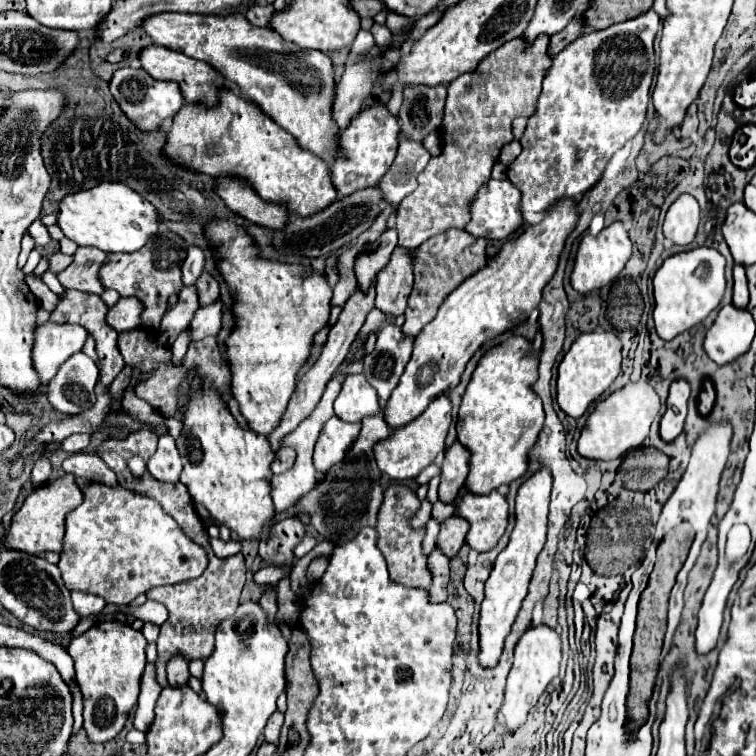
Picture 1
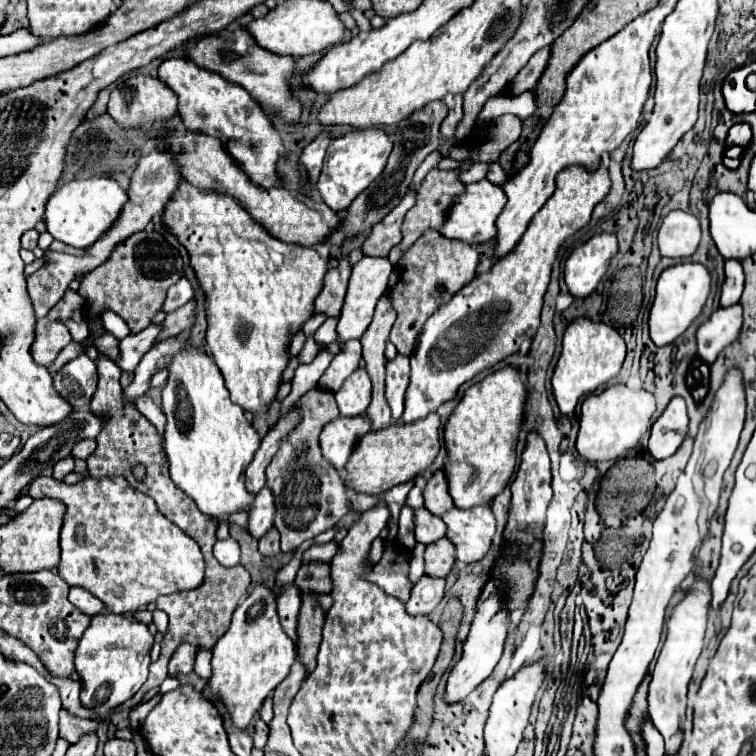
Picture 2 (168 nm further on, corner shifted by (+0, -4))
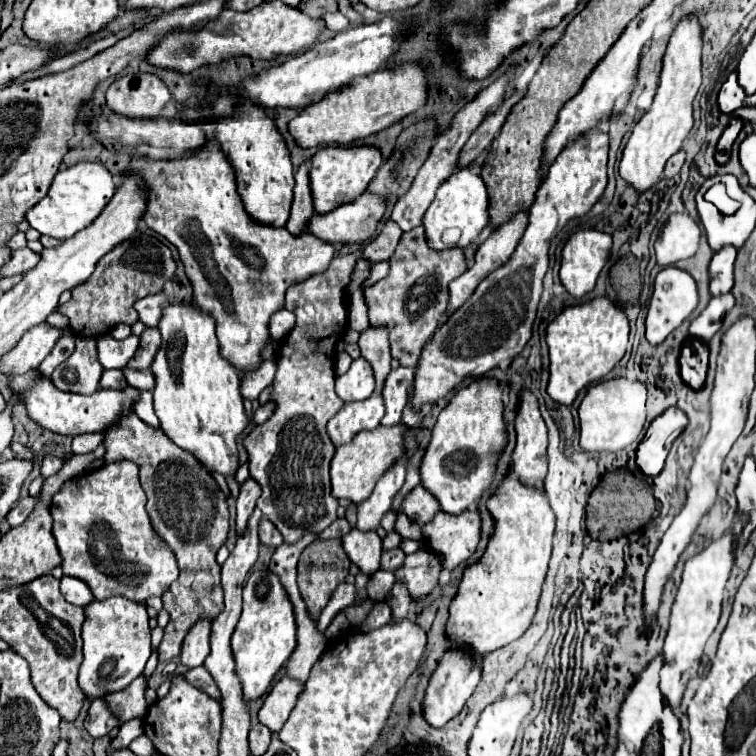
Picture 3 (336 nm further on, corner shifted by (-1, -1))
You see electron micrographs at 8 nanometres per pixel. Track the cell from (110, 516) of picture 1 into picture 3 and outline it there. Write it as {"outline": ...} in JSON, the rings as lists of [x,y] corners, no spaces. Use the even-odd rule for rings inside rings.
{"outline":[[[132,461],[106,463],[100,469],[86,471],[84,475],[66,481],[62,489],[52,497],[50,505],[50,513],[54,519],[52,535],[62,555],[64,575],[82,579],[96,599],[120,595],[142,603],[152,595],[160,597],[178,579],[178,565],[174,561],[174,555],[170,555],[170,549],[166,549],[166,543],[154,533],[144,505],[146,495],[140,487],[138,465],[134,465]]]}

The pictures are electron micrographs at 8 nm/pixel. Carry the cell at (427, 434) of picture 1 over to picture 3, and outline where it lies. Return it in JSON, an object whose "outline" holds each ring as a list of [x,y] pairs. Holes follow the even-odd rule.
{"outline":[[[378,425],[372,431],[360,431],[350,443],[336,447],[332,465],[330,465],[330,483],[332,483],[332,495],[336,499],[348,499],[352,503],[360,503],[366,497],[370,497],[378,477],[386,473],[388,465],[394,465],[398,457],[402,457],[402,437],[406,427],[382,427]]]}

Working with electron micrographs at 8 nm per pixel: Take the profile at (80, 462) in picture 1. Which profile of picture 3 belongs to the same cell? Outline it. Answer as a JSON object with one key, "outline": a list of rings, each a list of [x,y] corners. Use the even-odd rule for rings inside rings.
{"outline":[[[46,455],[42,459],[42,465],[40,465],[40,473],[42,477],[50,477],[50,475],[56,475],[60,469],[62,469],[62,459],[56,457],[56,455]]]}

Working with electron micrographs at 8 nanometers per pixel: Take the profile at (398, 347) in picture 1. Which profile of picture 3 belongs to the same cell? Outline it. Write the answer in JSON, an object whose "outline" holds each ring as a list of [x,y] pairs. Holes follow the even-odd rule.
{"outline":[[[398,367],[394,369],[384,383],[384,405],[386,415],[382,417],[380,425],[398,425],[402,419],[402,411],[406,407],[408,399],[408,387],[414,383],[414,369],[410,367]]]}

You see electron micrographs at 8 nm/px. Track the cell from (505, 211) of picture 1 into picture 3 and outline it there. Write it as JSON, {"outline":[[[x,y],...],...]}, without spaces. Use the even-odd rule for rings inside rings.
{"outline":[[[462,169],[454,173],[450,179],[446,179],[428,207],[428,211],[422,217],[422,227],[426,231],[426,243],[430,249],[450,249],[460,247],[464,249],[468,243],[472,243],[474,237],[482,233],[482,229],[488,225],[488,191],[480,175],[472,173],[470,169]]]}

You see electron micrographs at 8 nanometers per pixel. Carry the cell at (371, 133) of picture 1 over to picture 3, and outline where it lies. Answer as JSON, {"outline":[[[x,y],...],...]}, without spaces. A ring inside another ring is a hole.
{"outline":[[[322,147],[312,157],[310,165],[310,191],[314,211],[318,215],[330,213],[332,209],[354,201],[360,193],[366,191],[368,183],[382,165],[382,155],[374,147]]]}

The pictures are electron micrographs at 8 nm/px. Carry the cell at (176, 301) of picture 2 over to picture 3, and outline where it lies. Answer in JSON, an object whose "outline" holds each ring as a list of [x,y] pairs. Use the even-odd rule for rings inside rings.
{"outline":[[[158,293],[158,295],[142,297],[140,301],[134,303],[134,309],[138,313],[138,319],[146,327],[156,327],[158,325],[158,317],[162,315],[162,305],[170,305],[170,299],[164,293]]]}

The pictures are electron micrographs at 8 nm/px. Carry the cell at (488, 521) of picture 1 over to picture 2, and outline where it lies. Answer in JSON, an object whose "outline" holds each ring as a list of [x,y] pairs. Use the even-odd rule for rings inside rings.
{"outline":[[[473,506],[469,510],[453,508],[445,512],[443,522],[447,524],[447,538],[457,548],[457,560],[461,562],[477,562],[481,560],[495,536],[495,516],[491,506]]]}

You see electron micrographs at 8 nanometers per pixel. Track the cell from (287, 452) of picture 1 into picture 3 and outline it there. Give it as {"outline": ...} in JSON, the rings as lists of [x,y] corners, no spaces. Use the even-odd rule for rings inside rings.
{"outline":[[[388,221],[384,229],[368,245],[364,245],[364,251],[334,257],[324,273],[292,283],[286,291],[284,309],[296,315],[296,325],[276,349],[278,369],[270,393],[274,411],[244,439],[250,477],[262,487],[258,509],[280,529],[286,543],[298,541],[302,533],[320,533],[336,519],[338,499],[330,493],[330,461],[336,447],[328,437],[326,423],[344,405],[334,391],[334,357],[336,343],[344,339],[348,331],[346,289],[352,281],[356,261],[360,257],[368,259],[370,265],[388,261],[400,241],[400,235],[402,231],[394,225],[394,221]]]}

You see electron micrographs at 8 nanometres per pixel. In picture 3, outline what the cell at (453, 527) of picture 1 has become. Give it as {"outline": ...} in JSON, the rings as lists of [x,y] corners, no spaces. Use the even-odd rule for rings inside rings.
{"outline":[[[422,547],[416,553],[408,555],[404,559],[402,567],[398,567],[394,571],[394,575],[396,575],[396,581],[406,583],[412,603],[416,603],[422,597],[432,593],[432,589],[438,585],[440,571],[442,571],[442,567],[440,567],[438,555],[434,555],[430,549]]]}

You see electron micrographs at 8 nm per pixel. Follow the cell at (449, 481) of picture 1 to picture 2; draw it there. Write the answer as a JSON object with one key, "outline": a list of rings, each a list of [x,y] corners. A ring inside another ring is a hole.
{"outline":[[[437,470],[425,490],[423,490],[423,496],[425,496],[425,508],[429,512],[433,512],[435,516],[443,516],[447,510],[451,510],[455,504],[451,500],[451,494],[449,494],[449,484],[447,484],[447,476],[445,476],[445,470]]]}

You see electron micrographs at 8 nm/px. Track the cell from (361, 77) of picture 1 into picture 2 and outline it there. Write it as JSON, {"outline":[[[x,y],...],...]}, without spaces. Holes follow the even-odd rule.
{"outline":[[[321,132],[301,154],[301,164],[307,168],[309,172],[309,186],[313,188],[317,184],[317,178],[321,174],[321,166],[323,166],[323,158],[327,152],[327,146],[331,144],[331,134],[329,132]]]}

